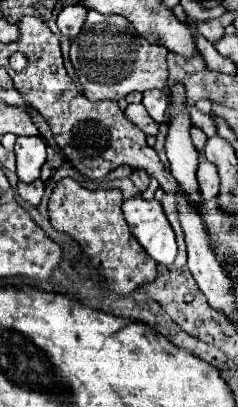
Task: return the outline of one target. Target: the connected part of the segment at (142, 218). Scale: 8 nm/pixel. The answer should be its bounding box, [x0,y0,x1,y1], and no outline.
[122,196,178,266]

